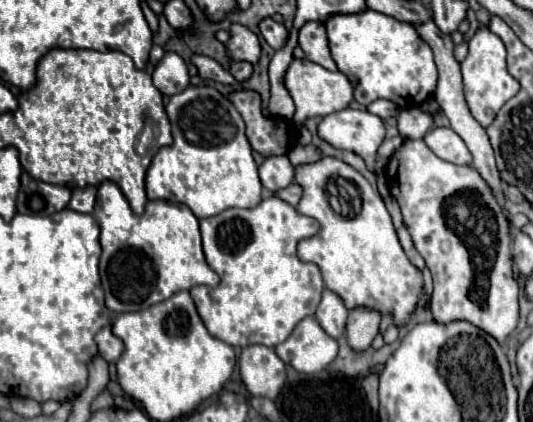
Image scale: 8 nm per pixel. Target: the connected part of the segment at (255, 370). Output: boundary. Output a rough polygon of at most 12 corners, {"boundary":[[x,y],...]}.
{"boundary":[[249,345],[239,357],[251,395],[277,399],[285,363],[271,347]]}

